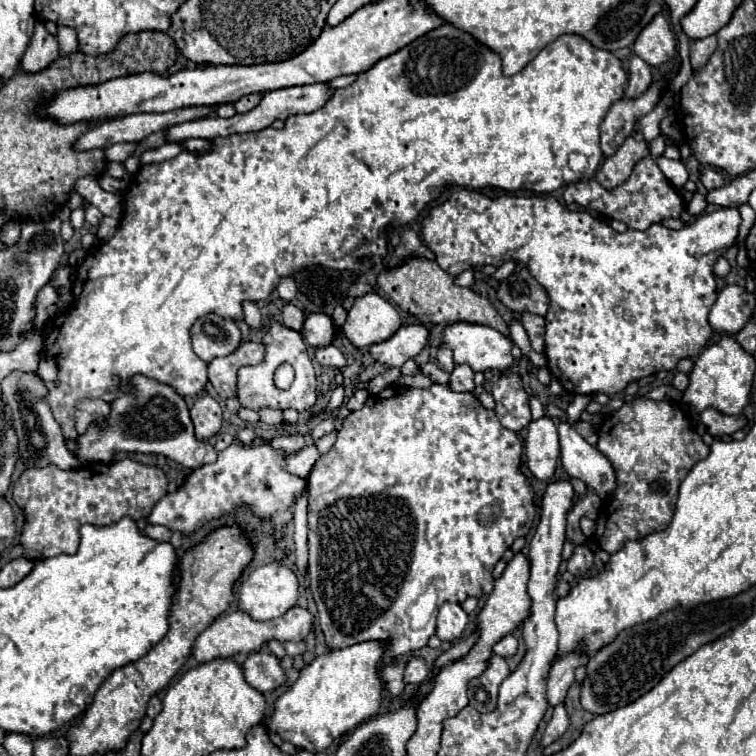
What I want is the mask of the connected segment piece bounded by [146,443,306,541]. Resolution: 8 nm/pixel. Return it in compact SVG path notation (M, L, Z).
M232 443L228 449L218 453L218 459L210 465L194 469L184 483L174 491L166 493L146 517L148 525L164 525L170 531L178 531L184 537L194 535L204 523L220 519L246 505L258 519L270 521L274 527L274 539L280 541L284 527L292 521L292 505L300 499L306 481L286 471L288 457L272 445L242 445Z

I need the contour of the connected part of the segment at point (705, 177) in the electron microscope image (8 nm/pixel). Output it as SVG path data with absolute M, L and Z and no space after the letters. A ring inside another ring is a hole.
M704 169L702 173L700 173L700 183L710 191L710 189L718 189L718 187L722 187L724 185L724 175L720 173L720 171L716 171L716 169Z

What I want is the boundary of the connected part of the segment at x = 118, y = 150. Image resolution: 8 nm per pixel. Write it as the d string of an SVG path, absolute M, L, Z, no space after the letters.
M118 143L114 147L106 147L104 149L104 159L106 161L126 161L132 155L134 149L136 149L134 143Z

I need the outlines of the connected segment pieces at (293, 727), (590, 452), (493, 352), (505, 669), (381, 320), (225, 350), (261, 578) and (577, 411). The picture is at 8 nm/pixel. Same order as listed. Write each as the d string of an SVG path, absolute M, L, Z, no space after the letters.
M356 643L354 647L316 657L300 671L294 685L278 697L272 715L260 725L270 733L278 733L282 741L294 747L310 753L324 751L334 739L378 713L382 699L382 681L378 679L380 659L382 647L378 643Z
M568 423L558 425L560 437L560 459L570 477L582 479L588 487L594 487L602 499L614 491L614 469L600 451L588 445Z
M452 323L444 329L440 347L452 351L454 363L466 363L474 371L504 371L514 361L510 339L486 325Z
M492 655L488 659L486 671L468 681L468 701L470 705L480 713L490 713L496 707L498 697L498 685L510 675L510 667L500 655Z
M368 293L354 301L342 331L356 349L368 349L374 343L390 339L400 327L402 319L398 311L380 295Z
M214 313L198 319L190 333L194 353L206 363L216 357L226 357L234 353L242 343L242 333L238 325Z
M270 563L254 569L246 581L238 587L238 609L248 613L254 621L270 621L282 617L290 607L296 605L298 599L298 577L284 565Z
M575 395L574 400L568 404L567 414L569 420L579 420L581 414L586 410L588 404L591 402L590 395Z

